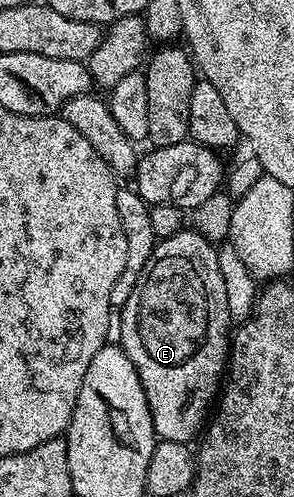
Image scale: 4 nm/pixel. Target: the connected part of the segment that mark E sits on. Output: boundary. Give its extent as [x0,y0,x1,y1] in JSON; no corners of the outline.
[117,230,231,445]

